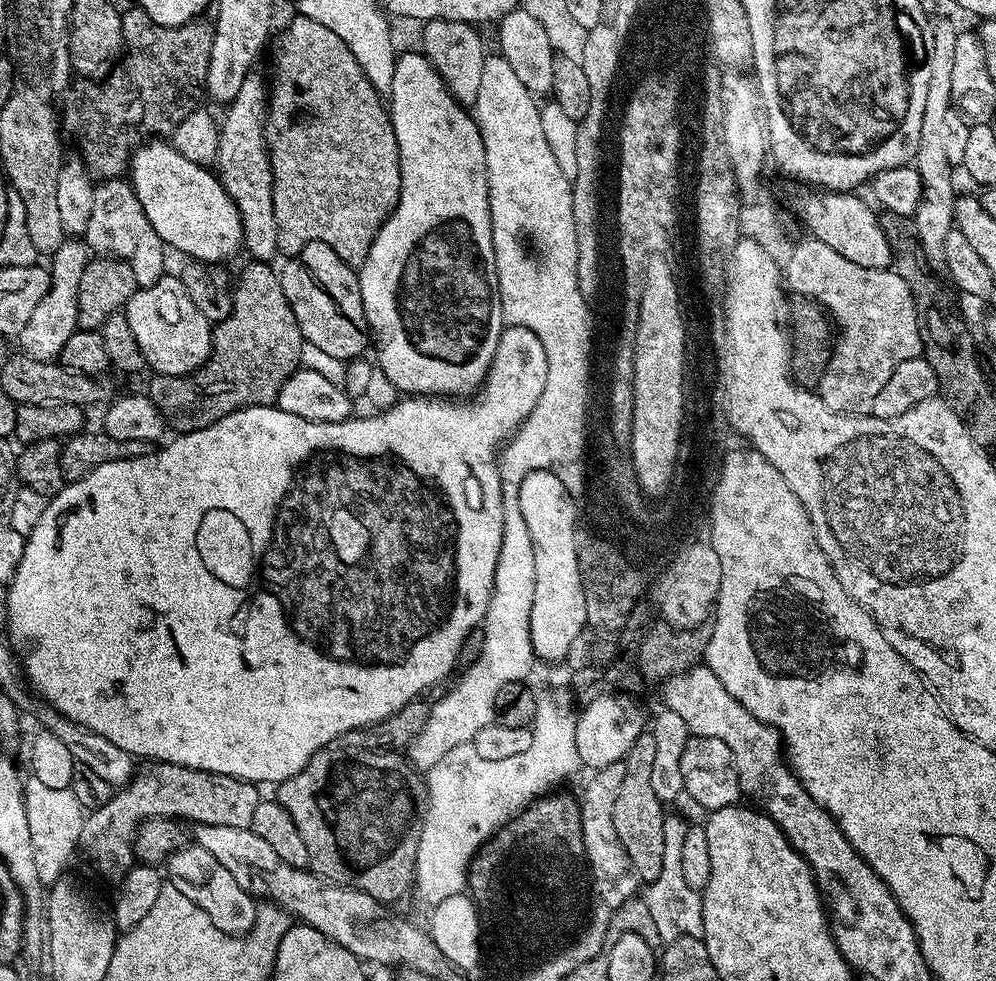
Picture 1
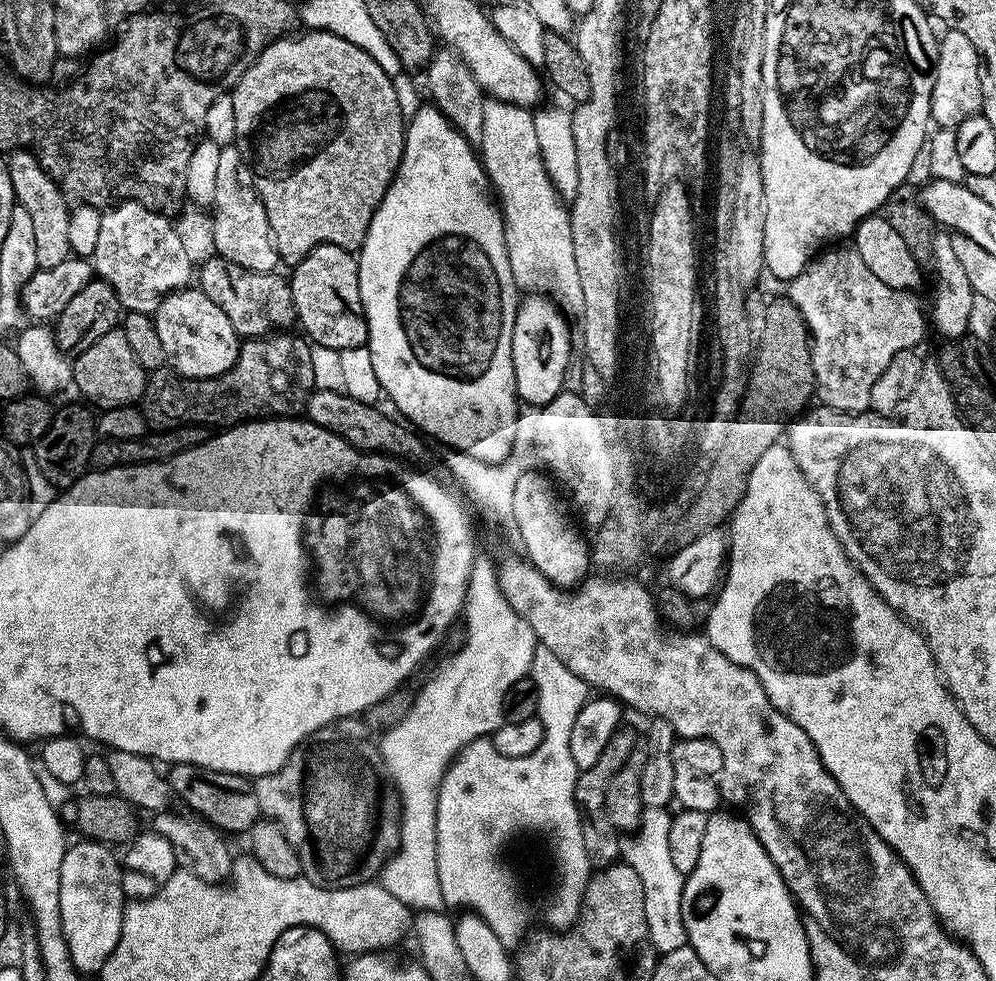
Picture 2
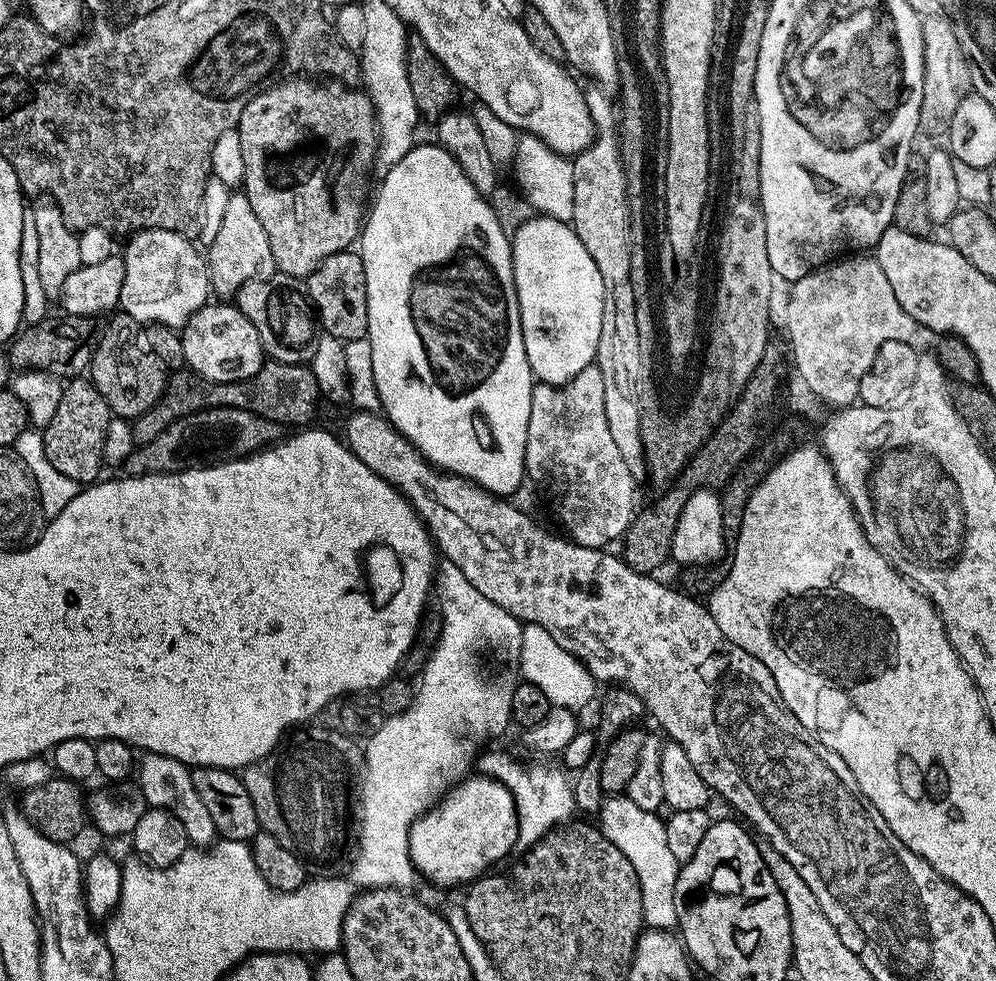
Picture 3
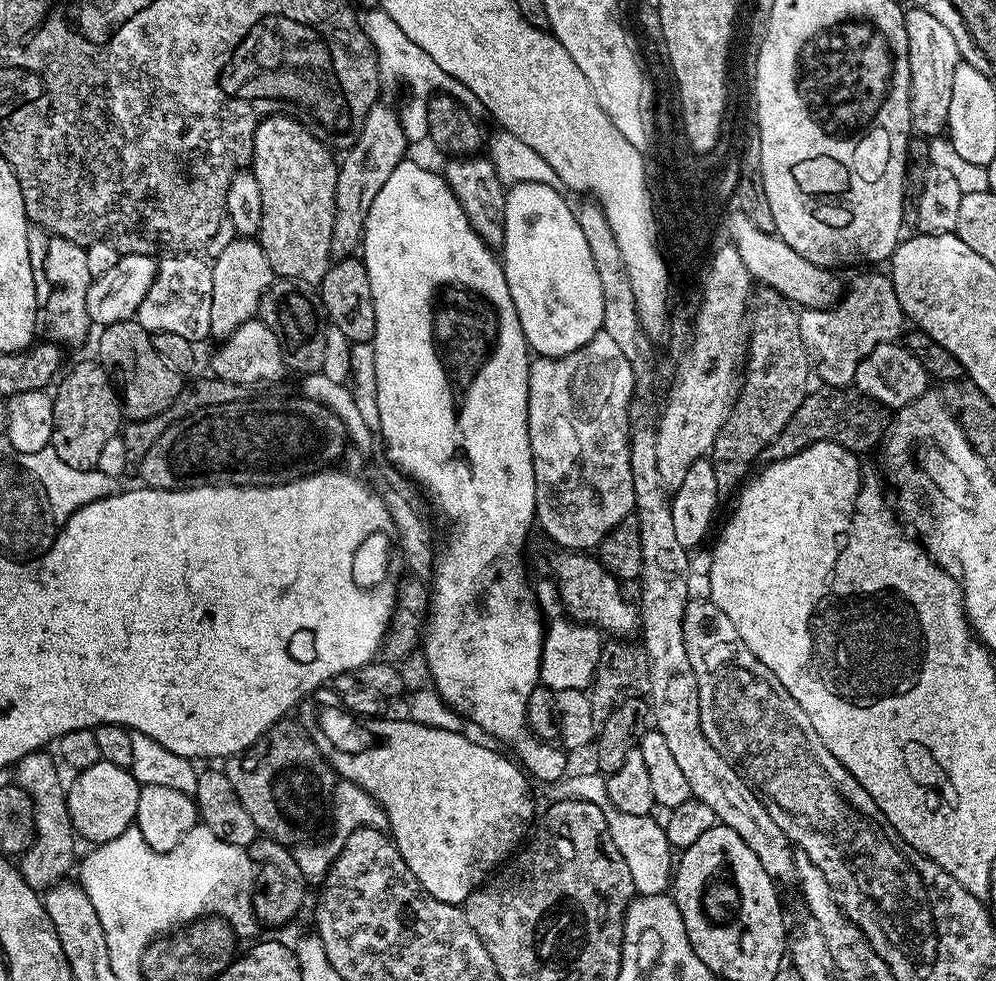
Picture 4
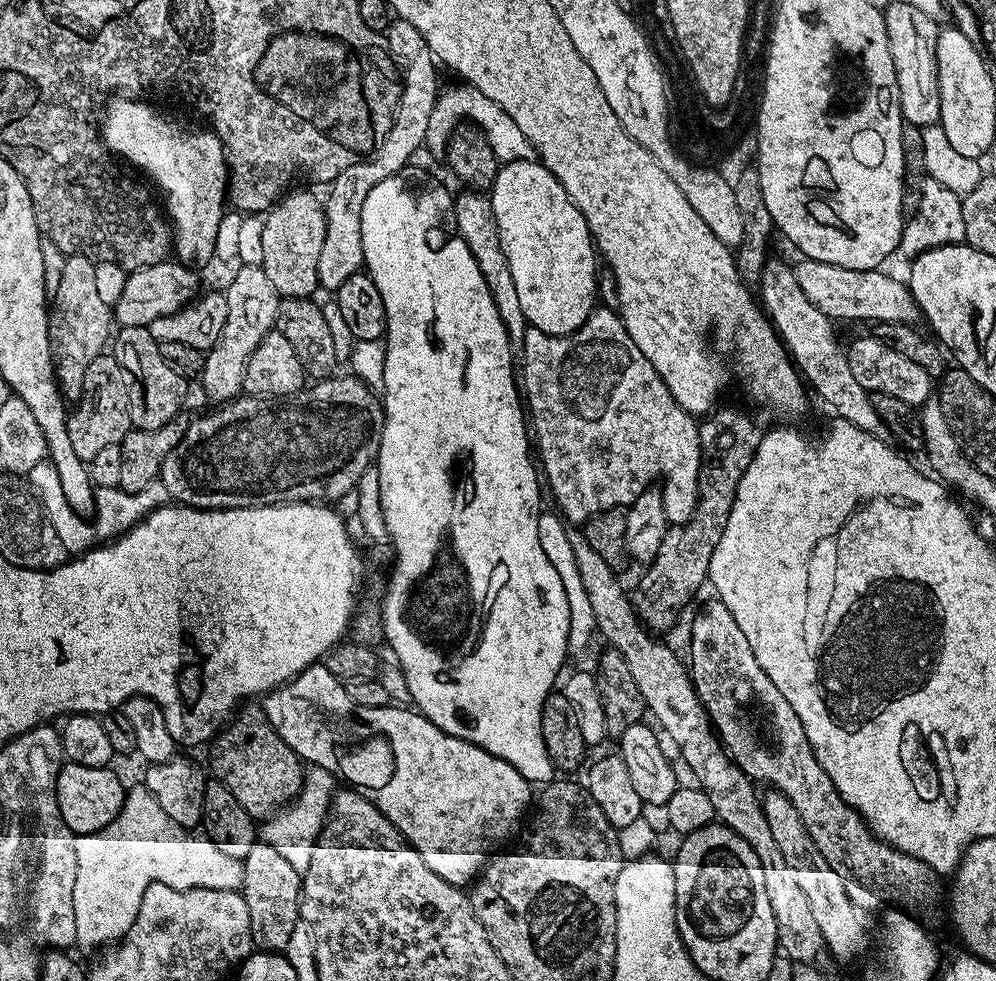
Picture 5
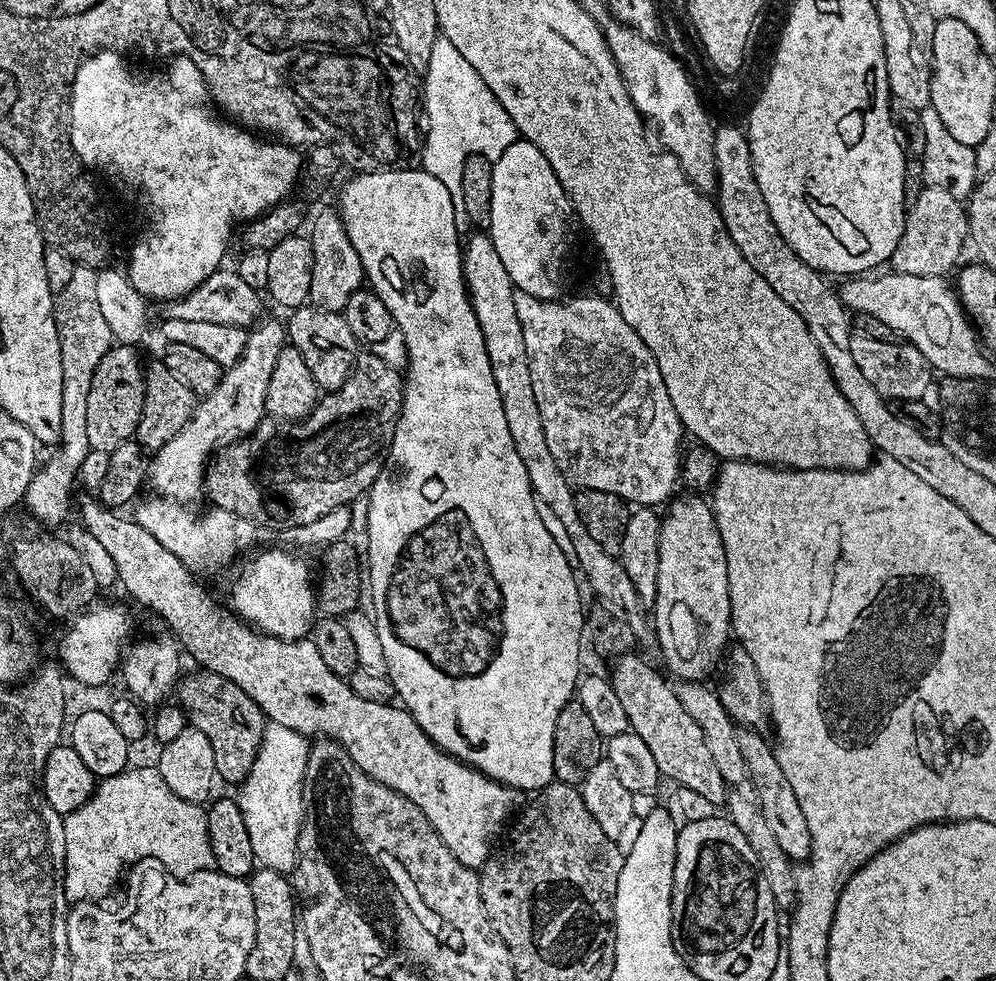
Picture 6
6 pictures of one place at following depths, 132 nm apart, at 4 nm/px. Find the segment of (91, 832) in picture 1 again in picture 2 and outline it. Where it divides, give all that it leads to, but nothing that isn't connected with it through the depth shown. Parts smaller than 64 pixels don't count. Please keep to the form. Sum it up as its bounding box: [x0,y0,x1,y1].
[166,764,261,834]

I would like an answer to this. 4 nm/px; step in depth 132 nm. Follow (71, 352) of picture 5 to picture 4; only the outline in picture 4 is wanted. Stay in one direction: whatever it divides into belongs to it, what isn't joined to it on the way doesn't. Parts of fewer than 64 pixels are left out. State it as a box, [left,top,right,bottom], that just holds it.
[42,236,93,346]

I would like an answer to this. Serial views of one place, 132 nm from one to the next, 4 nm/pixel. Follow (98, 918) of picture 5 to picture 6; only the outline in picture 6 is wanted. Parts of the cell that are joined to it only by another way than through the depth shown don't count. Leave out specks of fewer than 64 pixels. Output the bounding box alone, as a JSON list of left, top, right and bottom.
[62,767,216,901]

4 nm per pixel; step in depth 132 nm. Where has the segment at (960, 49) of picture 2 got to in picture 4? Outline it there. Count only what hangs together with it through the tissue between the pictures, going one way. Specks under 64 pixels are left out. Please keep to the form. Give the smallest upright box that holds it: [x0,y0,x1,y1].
[904,7,961,138]

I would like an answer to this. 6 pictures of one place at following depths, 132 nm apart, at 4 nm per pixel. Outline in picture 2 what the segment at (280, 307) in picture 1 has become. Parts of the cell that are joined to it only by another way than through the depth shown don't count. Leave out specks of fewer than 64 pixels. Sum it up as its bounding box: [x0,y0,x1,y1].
[138,334,316,432]

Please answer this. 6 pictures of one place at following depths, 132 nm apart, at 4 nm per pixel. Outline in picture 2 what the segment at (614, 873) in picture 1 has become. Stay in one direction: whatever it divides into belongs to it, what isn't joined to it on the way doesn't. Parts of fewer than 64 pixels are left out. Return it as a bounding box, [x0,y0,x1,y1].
[574,726,638,866]

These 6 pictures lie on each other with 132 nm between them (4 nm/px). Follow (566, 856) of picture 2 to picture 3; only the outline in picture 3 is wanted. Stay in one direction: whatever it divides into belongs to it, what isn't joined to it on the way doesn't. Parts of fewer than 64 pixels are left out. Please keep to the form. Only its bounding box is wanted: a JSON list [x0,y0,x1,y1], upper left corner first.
[474,624,598,845]

